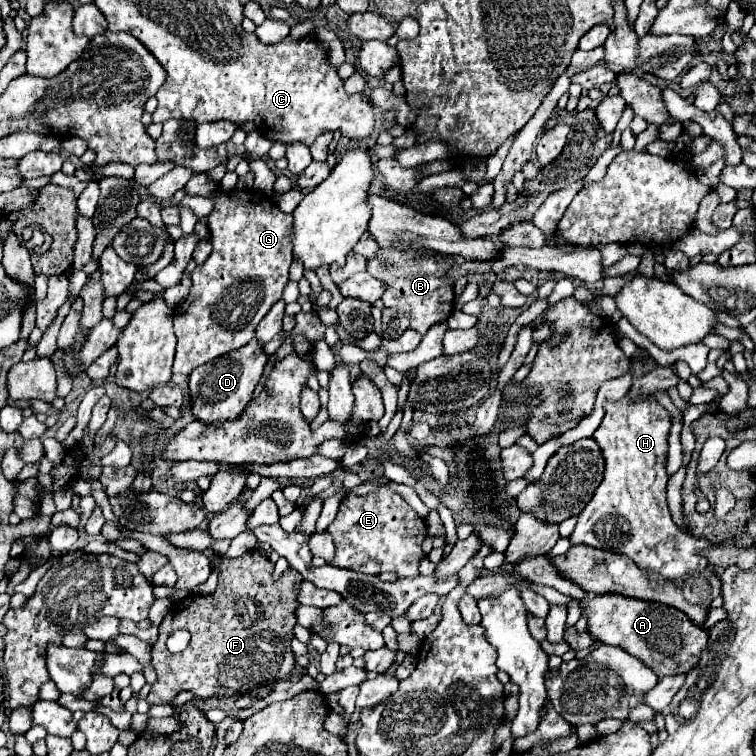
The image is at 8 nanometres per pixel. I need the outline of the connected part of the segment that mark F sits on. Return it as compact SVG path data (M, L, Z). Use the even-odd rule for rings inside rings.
M257 549L247 551L241 557L225 559L219 567L219 585L213 595L191 595L185 601L173 603L171 611L159 625L159 639L151 647L151 665L157 673L157 681L153 683L147 701L149 705L171 705L173 699L181 691L191 691L193 699L207 699L207 697L233 697L249 693L257 687L275 685L281 679L287 679L295 667L295 657L291 651L291 637L295 619L297 591L303 577L295 571L285 571L279 579L273 579L273 563L263 557ZM185 629L191 633L189 647L183 653L169 653L165 651L167 637L177 631Z

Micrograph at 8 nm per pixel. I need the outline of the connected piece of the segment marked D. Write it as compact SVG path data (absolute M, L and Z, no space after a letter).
M253 339L245 347L197 367L189 377L193 415L199 421L209 421L209 423L221 421L221 419L233 419L241 415L241 411L247 407L247 403L253 397L253 391L263 375L267 361L269 361L269 355L265 355L263 343Z

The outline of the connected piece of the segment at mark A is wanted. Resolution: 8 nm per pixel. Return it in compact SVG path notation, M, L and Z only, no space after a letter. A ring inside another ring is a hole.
M597 595L581 599L581 607L583 615L589 617L589 633L593 637L625 649L629 655L641 659L657 677L687 675L687 671L699 663L701 651L707 647L707 631L693 625L683 611L669 605L623 595Z

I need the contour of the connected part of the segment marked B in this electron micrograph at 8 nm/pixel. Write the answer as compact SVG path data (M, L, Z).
M379 247L377 255L367 261L367 273L385 283L381 301L385 307L411 315L411 329L425 335L435 323L443 323L455 309L455 281L449 277L455 261L433 261L429 249L395 249Z

